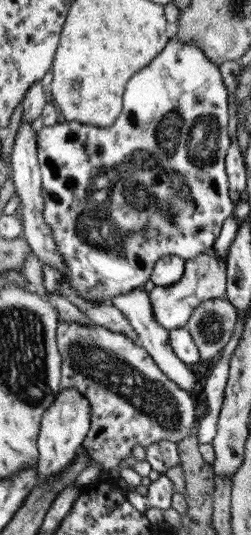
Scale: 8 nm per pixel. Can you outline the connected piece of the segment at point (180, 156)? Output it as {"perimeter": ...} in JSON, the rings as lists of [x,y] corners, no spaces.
{"perimeter":[[[173,35],[165,48],[145,68],[136,72],[126,84],[123,94],[123,110],[117,120],[107,128],[100,129],[92,124],[76,121],[55,123],[44,126],[36,134],[38,163],[42,174],[42,195],[44,198],[43,216],[53,231],[55,246],[67,265],[67,281],[79,296],[93,304],[102,304],[111,300],[113,295],[125,294],[133,289],[143,287],[151,278],[156,262],[165,255],[177,255],[184,261],[194,259],[213,248],[223,223],[233,213],[234,202],[229,196],[229,181],[226,173],[225,157],[230,145],[227,123],[229,122],[228,92],[221,78],[219,65],[212,63],[205,53],[195,44],[183,44]]]}

